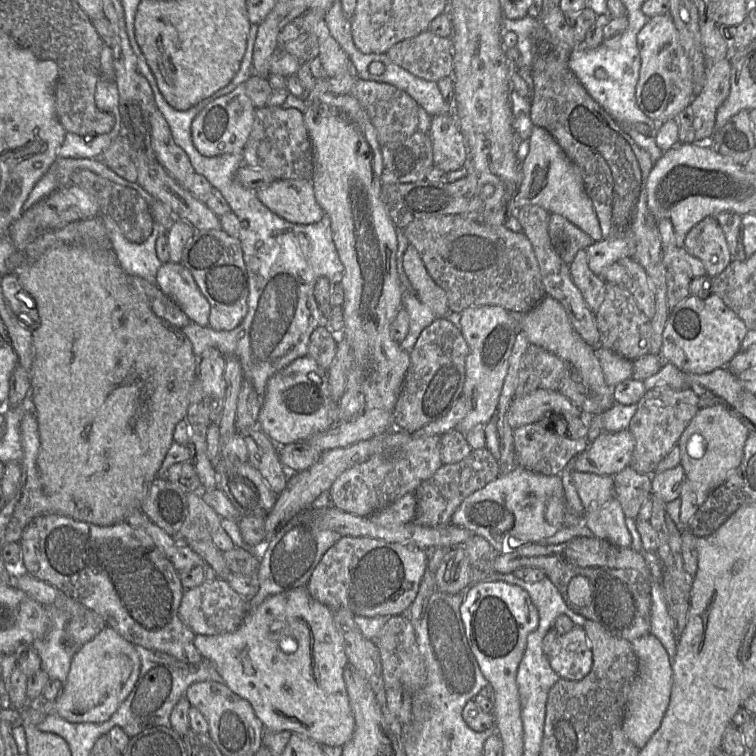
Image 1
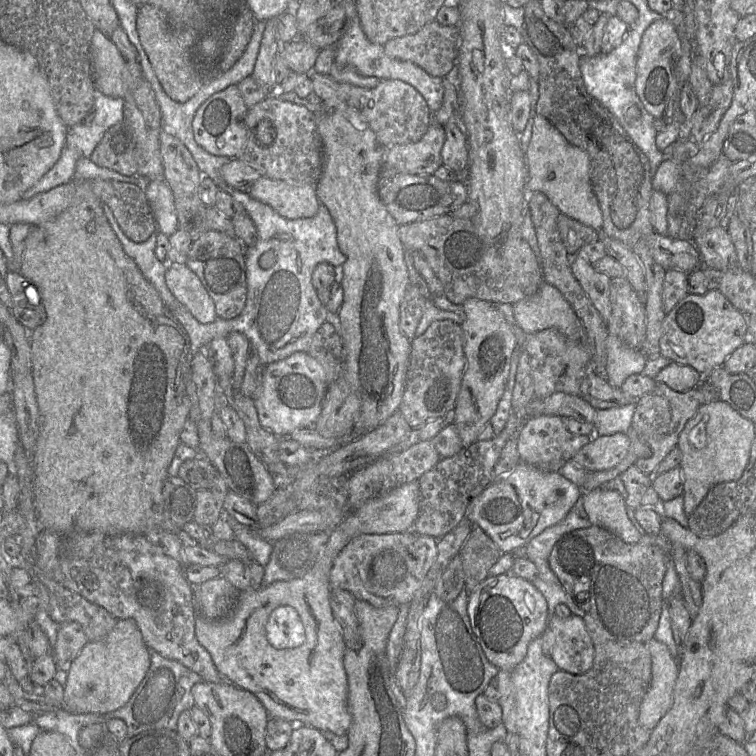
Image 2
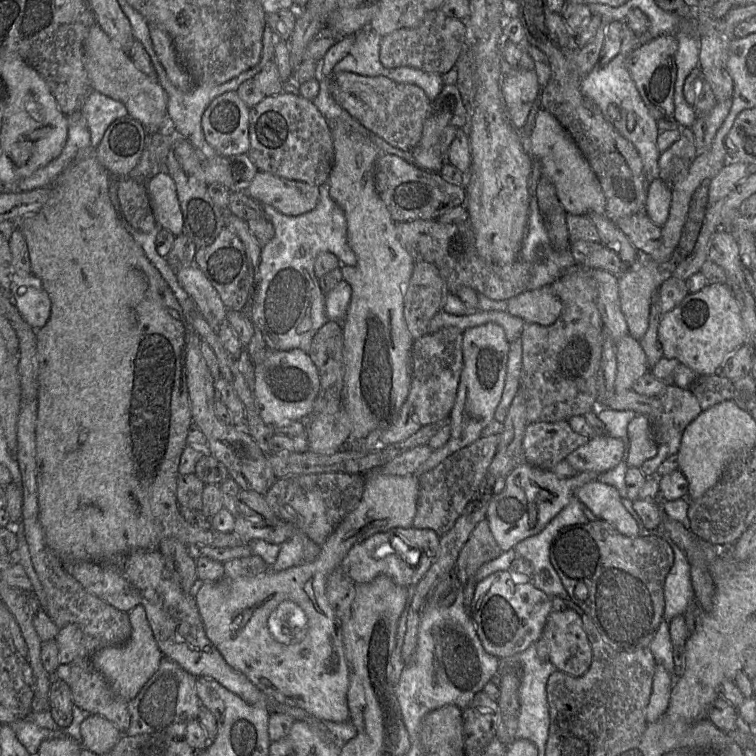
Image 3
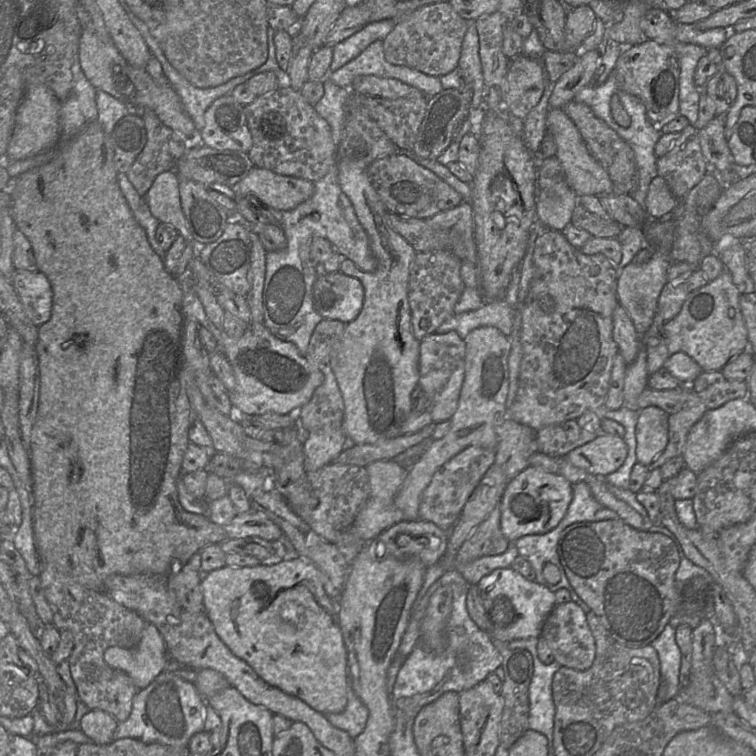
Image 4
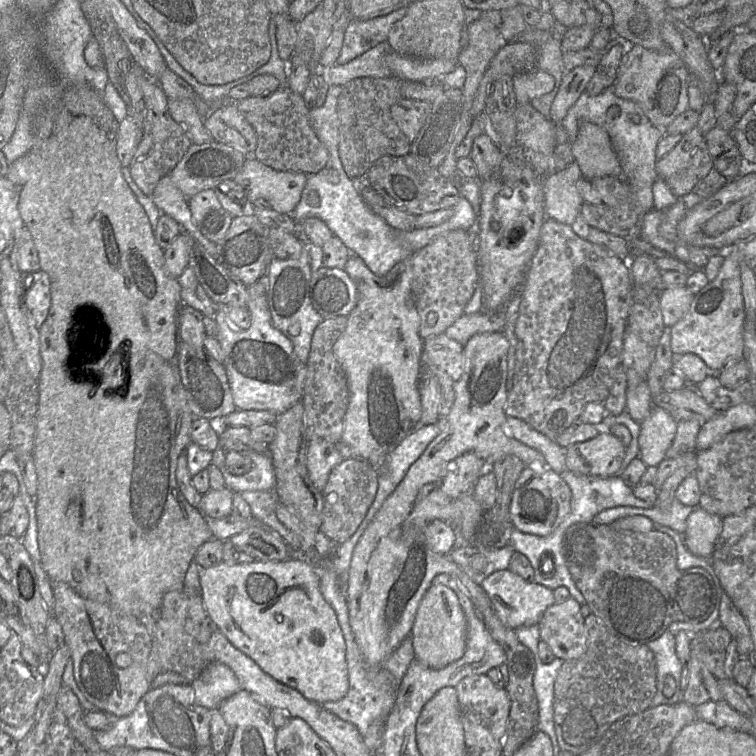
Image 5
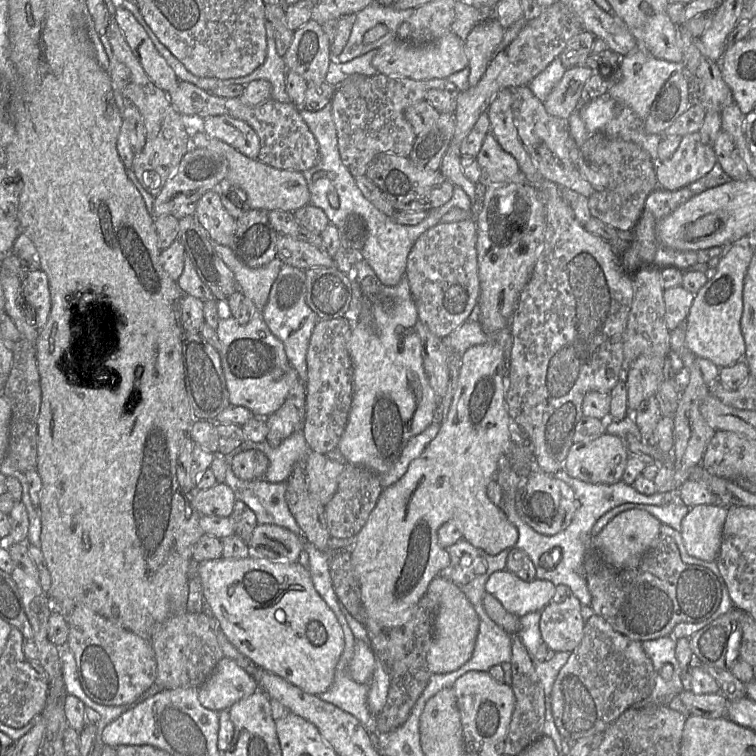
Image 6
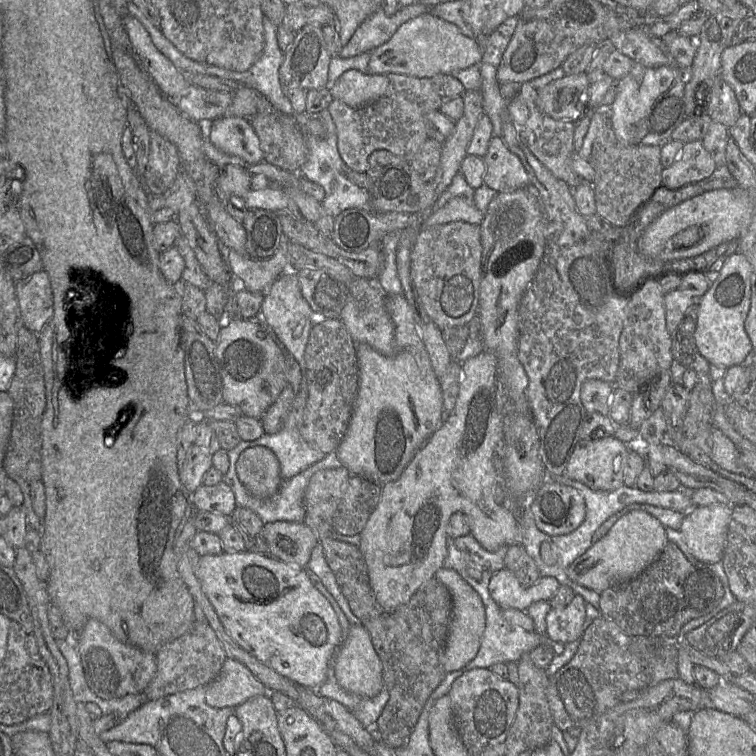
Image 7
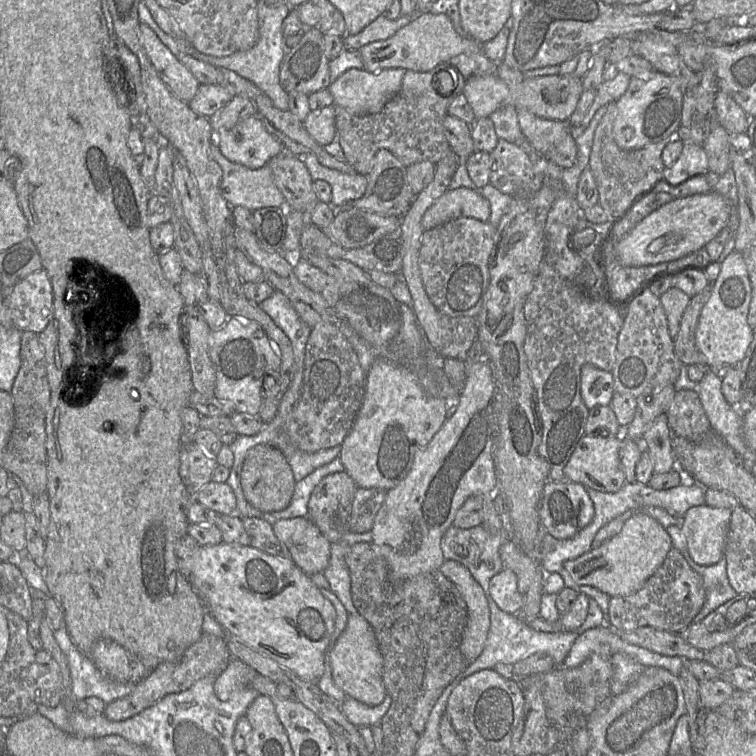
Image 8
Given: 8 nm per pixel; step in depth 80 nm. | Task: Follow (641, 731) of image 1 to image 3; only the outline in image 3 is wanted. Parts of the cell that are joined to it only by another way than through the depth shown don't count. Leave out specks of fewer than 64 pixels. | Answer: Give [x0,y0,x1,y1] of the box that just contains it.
[646,664,674,723]

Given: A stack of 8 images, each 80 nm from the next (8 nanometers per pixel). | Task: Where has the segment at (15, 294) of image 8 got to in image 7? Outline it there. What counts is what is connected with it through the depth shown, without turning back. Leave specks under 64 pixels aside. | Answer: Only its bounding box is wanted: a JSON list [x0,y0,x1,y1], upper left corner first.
[15,272,53,334]

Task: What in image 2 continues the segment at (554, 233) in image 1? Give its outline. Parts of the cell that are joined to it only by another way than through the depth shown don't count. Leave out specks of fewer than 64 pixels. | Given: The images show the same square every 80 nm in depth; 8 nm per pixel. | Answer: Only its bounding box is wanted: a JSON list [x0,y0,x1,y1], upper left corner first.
[557,214,600,257]

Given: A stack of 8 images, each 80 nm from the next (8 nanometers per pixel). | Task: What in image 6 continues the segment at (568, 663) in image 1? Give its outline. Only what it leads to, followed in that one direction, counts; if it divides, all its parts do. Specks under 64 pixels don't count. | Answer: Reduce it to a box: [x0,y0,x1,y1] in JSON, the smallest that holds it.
[541,595,586,653]

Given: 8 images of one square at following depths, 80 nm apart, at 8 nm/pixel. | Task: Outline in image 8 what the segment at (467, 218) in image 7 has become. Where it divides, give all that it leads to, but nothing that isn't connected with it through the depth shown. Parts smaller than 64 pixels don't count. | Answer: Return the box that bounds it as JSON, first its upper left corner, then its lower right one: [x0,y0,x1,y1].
[421,187,489,231]

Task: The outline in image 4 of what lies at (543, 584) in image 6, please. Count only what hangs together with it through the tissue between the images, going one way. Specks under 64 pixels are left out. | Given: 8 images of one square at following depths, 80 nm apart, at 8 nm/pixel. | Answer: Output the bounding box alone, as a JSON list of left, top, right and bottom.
[476,567,555,642]

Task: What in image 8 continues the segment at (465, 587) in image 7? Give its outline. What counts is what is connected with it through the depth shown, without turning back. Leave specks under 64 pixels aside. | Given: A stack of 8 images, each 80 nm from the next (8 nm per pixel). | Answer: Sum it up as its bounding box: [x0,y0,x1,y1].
[439,560,490,663]

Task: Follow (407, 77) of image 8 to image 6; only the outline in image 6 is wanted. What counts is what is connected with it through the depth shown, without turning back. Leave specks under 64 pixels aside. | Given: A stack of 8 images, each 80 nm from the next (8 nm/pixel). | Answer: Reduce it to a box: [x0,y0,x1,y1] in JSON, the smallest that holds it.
[331,74,456,178]

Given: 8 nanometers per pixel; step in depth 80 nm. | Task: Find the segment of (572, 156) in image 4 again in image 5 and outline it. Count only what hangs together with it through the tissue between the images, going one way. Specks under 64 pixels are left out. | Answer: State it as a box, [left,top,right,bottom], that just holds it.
[570,122,622,181]

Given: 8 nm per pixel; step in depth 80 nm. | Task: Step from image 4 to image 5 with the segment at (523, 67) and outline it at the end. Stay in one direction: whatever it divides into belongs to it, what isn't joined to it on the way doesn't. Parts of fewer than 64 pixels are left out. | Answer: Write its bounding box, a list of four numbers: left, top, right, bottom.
[511,67,554,104]

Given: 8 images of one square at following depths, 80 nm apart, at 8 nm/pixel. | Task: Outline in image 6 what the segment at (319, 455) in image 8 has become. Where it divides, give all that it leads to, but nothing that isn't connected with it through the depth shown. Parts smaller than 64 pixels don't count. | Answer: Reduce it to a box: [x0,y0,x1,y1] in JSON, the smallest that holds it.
[256,428,311,483]

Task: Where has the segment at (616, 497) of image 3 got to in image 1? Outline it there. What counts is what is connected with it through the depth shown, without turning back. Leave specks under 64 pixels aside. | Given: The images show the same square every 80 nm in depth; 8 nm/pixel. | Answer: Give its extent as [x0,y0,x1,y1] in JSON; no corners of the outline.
[582,497,631,547]

